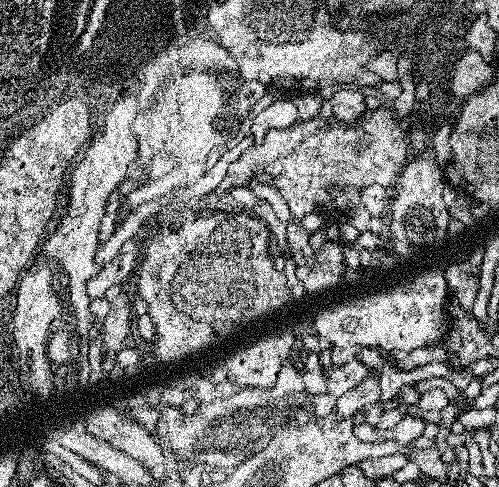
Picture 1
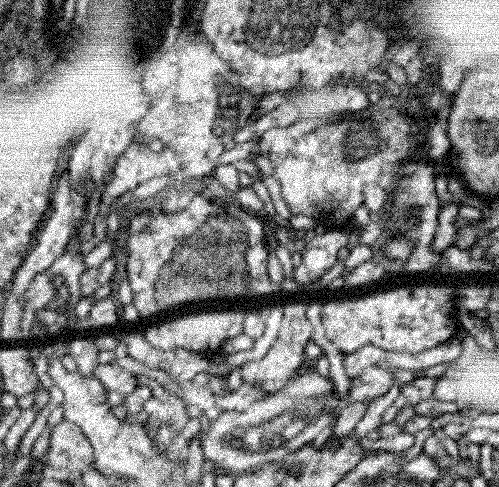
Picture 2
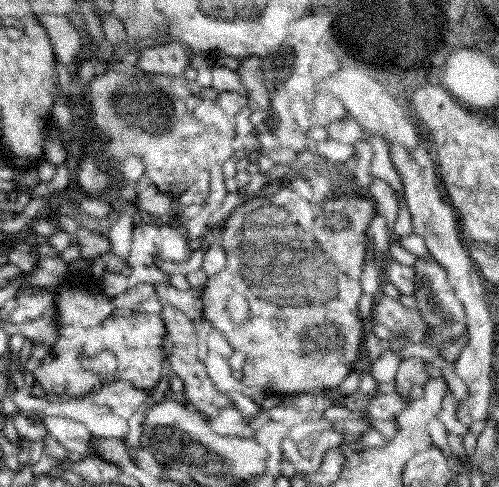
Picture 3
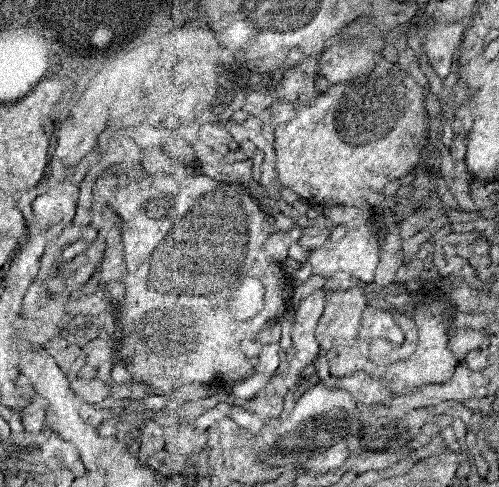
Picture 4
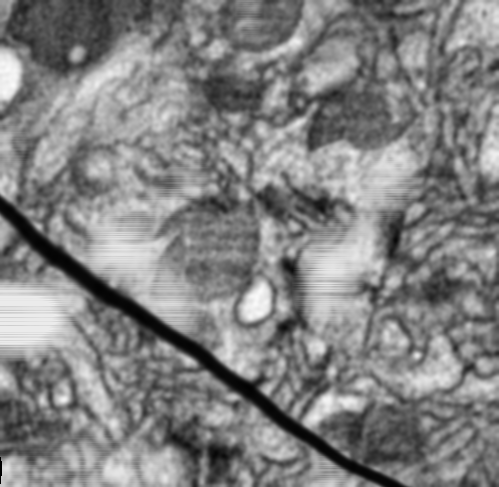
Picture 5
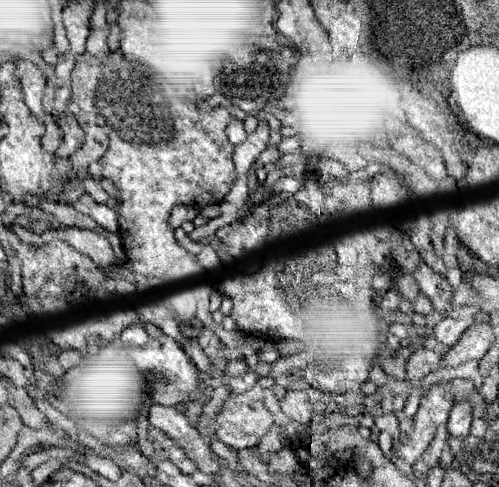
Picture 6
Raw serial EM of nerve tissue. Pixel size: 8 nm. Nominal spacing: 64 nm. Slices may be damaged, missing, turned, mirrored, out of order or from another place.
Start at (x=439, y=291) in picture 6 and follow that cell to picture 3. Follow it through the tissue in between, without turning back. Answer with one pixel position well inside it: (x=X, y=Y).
(x=401, y=276)

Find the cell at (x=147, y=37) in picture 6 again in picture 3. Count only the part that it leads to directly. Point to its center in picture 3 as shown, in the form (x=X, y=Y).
(x=172, y=61)

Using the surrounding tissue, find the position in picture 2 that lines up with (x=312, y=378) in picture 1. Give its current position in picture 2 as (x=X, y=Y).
(x=323, y=390)

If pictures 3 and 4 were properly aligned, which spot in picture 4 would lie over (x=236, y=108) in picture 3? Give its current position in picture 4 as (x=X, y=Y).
(x=273, y=119)

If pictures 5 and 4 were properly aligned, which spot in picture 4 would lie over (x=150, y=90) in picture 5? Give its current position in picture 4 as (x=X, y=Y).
(x=174, y=73)

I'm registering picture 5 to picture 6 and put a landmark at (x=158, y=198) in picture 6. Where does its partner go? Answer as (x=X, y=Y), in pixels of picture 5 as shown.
(x=360, y=193)

